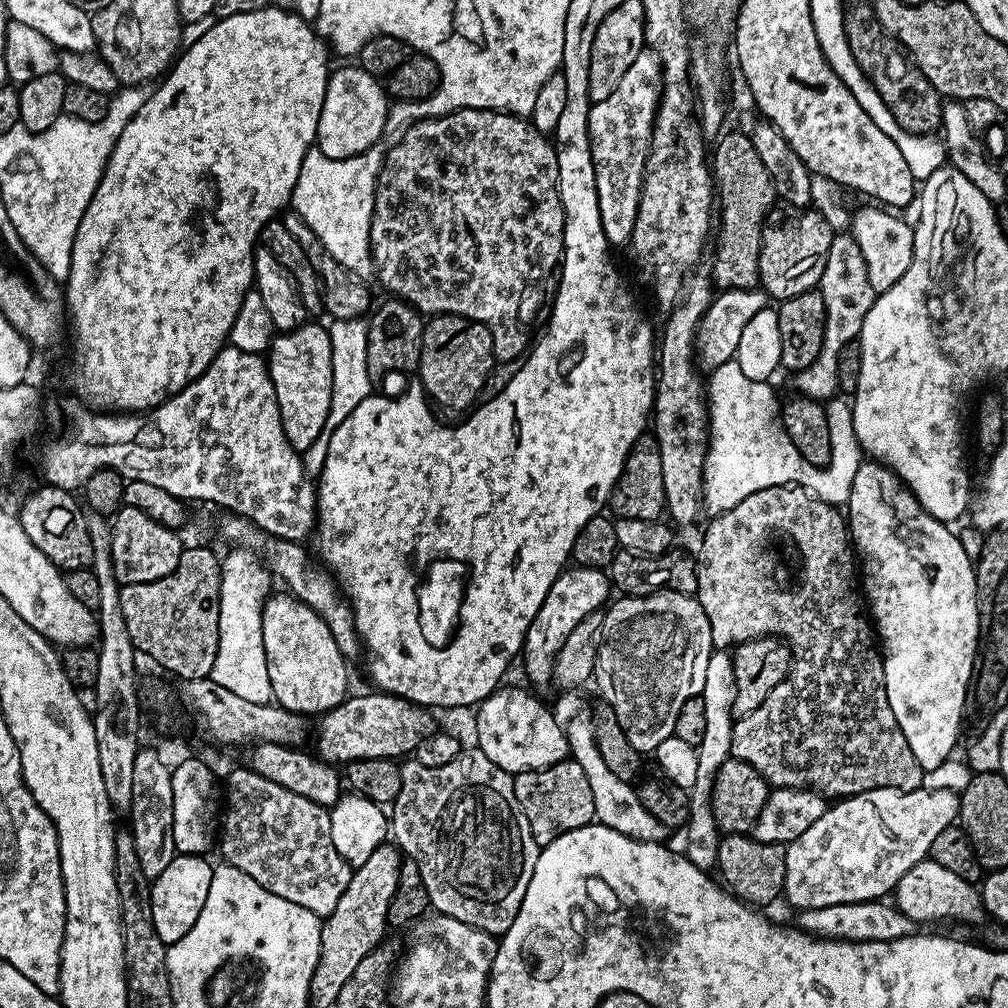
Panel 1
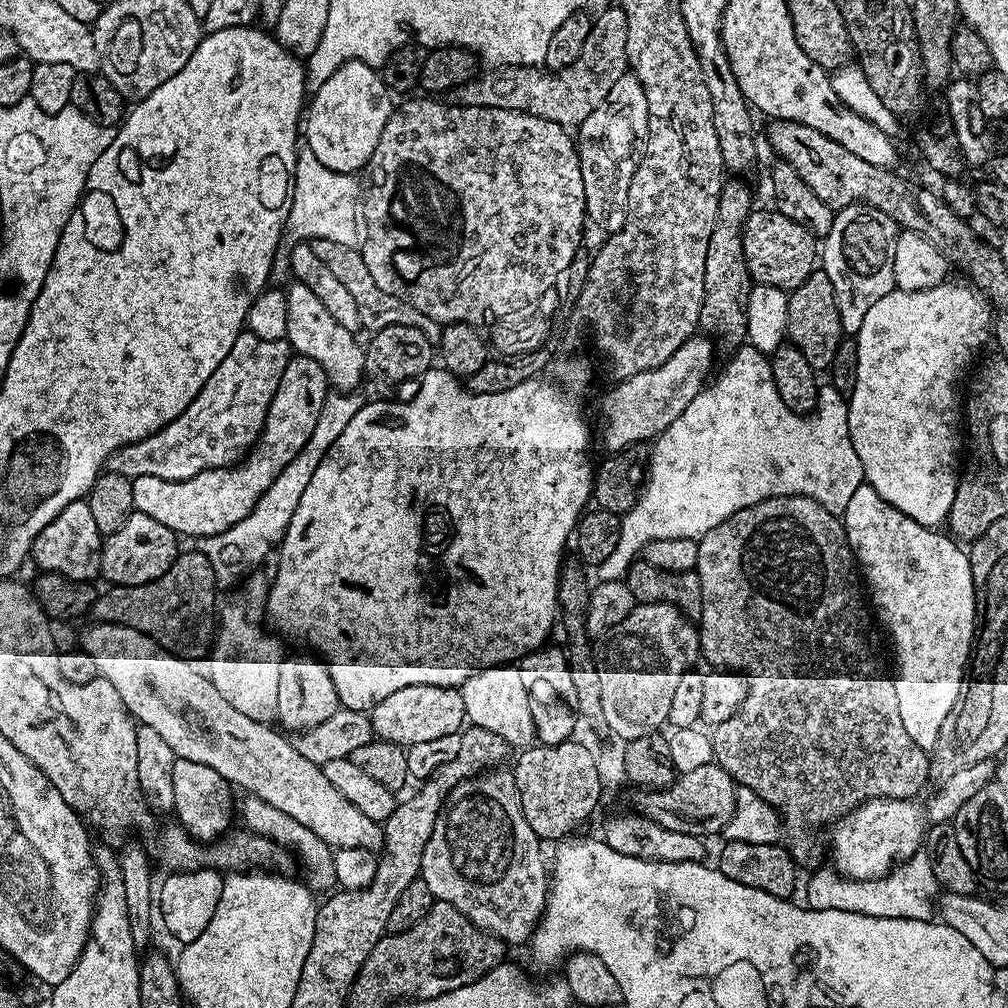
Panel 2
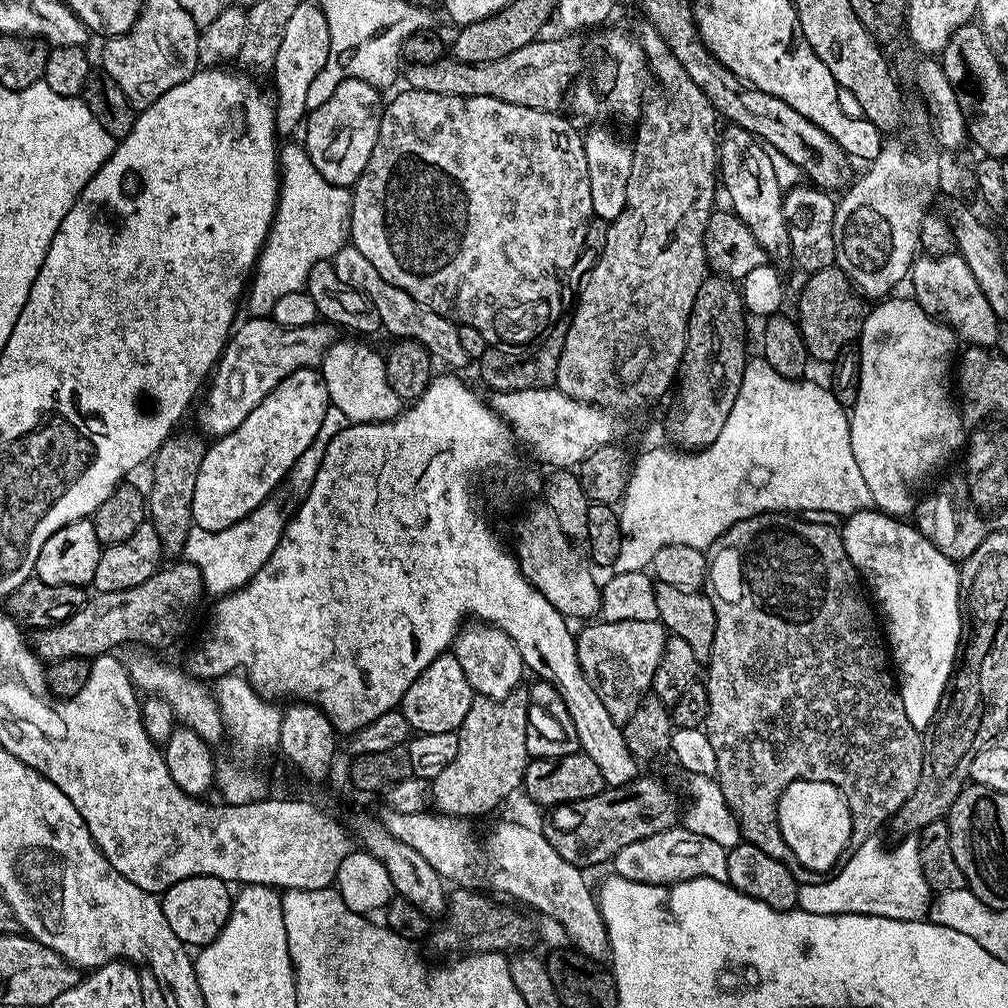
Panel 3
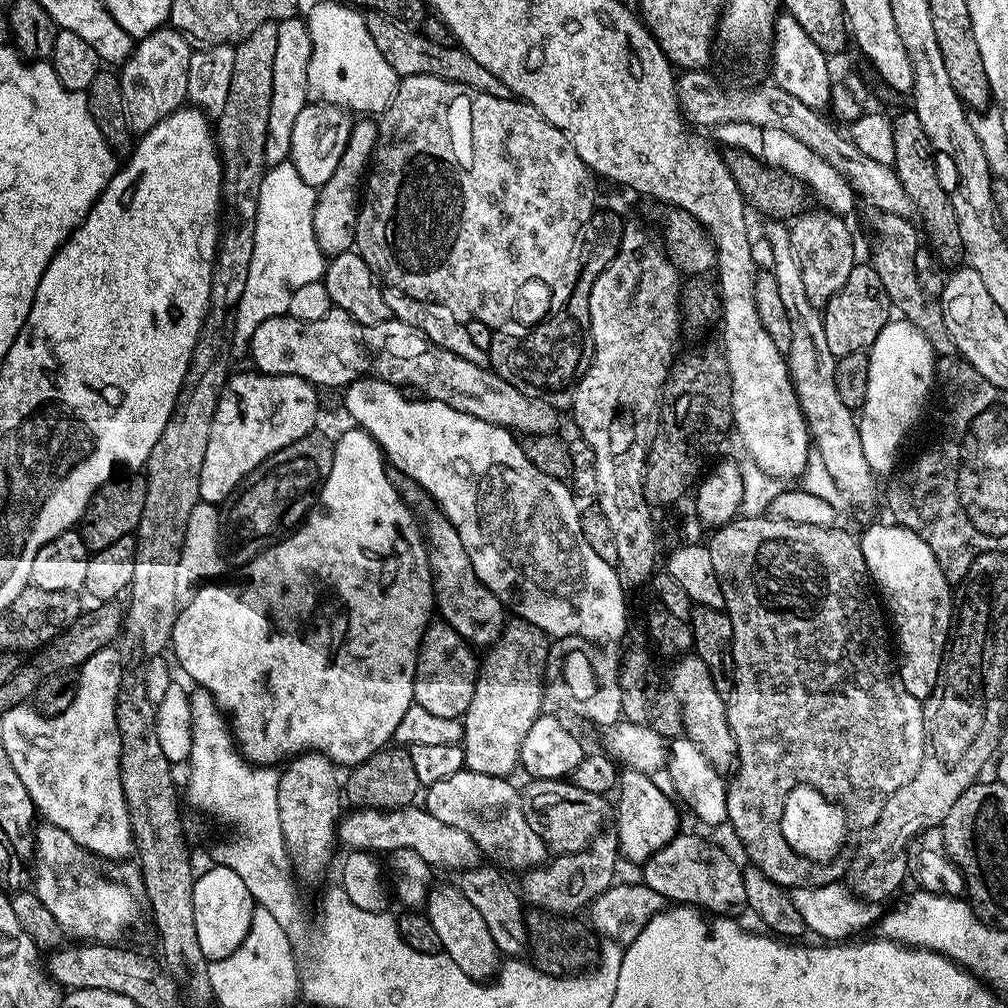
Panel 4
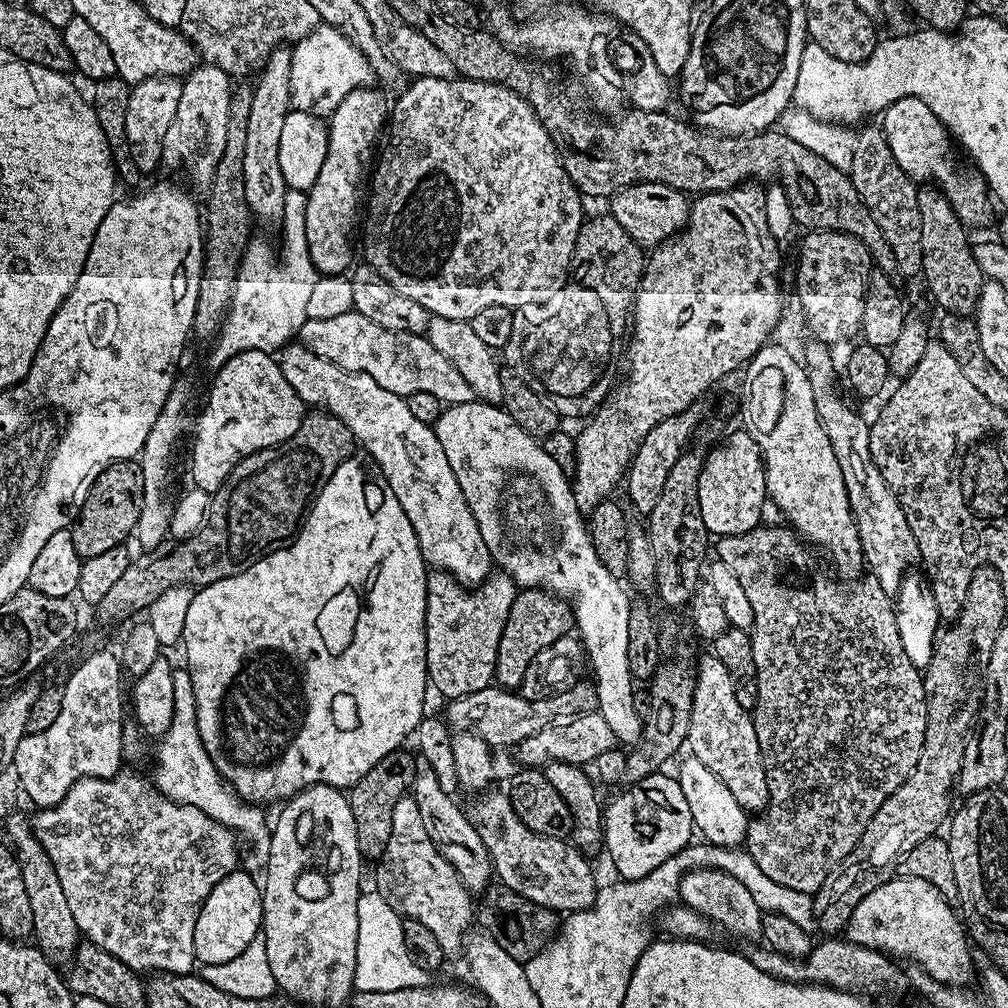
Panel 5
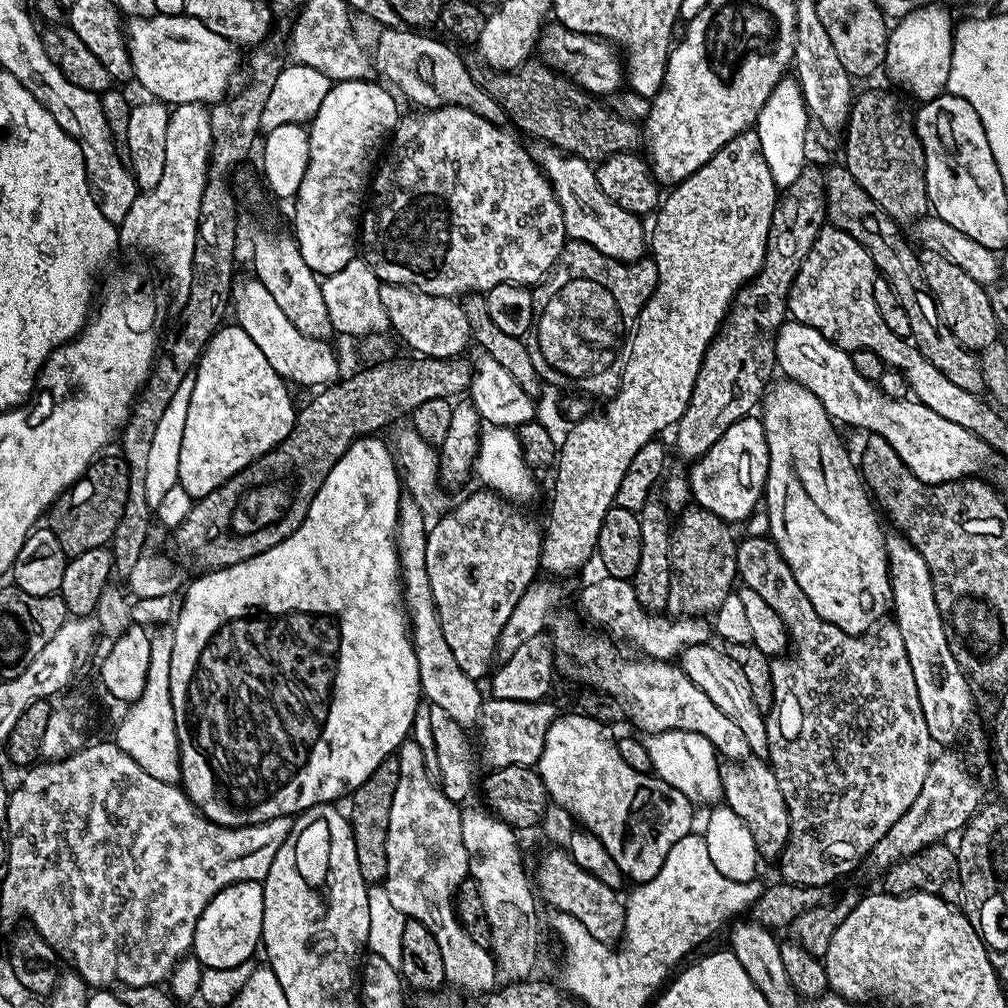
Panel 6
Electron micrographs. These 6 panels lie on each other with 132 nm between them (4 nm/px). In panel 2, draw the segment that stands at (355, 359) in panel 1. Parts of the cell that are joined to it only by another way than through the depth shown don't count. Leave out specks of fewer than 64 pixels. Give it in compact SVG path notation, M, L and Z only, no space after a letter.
M348 390L329 391L328 397L326 397L322 406L322 414L318 414L318 426L314 426L314 434L310 434L310 442L306 442L306 446L302 446L302 450L298 450L298 458L294 458L294 462L290 462L290 466L286 466L286 470L282 470L282 474L278 474L278 478L272 483L270 490L266 490L262 494L262 498L254 506L251 514L246 518L242 518L242 522L230 526L230 530L226 530L222 534L205 536L199 541L198 551L210 562L210 566L216 575L217 585L239 585L245 579L246 574L259 569L256 567L271 552L273 555L274 549L284 539L286 530L290 526L290 518L294 518L294 510L298 510L298 501L301 500L302 493L305 492L306 486L310 483L310 478L314 478L314 470L318 470L318 462L322 462L322 458L330 450L330 446L338 438L338 434L342 434L342 430L346 430L346 422L350 422L350 418L354 418L354 414L358 414L360 407L366 403L365 397L356 395L360 394L353 394Z

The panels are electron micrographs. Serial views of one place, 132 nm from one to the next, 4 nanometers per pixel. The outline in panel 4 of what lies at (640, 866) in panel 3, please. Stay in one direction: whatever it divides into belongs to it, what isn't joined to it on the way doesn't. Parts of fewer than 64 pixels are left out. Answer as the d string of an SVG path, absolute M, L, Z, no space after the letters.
M677 834L666 847L658 850L648 860L643 861L644 876L642 882L651 890L664 896L665 901L676 906L691 906L708 914L732 914L735 908L743 909L746 905L746 886L741 865L736 865L722 849L700 836Z

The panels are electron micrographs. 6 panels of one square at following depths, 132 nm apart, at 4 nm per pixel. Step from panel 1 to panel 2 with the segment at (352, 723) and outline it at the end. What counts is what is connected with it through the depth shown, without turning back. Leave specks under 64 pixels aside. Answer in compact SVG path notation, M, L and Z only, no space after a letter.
M405 686L404 689L382 698L370 713L373 733L379 739L389 740L405 749L418 742L430 742L434 738L446 738L446 734L460 732L465 727L466 717L463 698L459 688L446 686Z

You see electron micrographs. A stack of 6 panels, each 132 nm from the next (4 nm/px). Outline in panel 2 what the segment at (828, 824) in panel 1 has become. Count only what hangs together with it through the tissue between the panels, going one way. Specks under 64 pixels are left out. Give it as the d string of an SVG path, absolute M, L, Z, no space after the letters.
M991 759L962 766L950 778L946 778L928 800L929 820L915 799L891 800L883 796L865 800L851 812L841 815L835 821L836 829L832 832L832 860L836 863L835 871L849 880L876 880L893 867L897 858L907 857L925 843L926 829L932 824L951 821L956 811L965 804L978 790L993 783L996 765Z

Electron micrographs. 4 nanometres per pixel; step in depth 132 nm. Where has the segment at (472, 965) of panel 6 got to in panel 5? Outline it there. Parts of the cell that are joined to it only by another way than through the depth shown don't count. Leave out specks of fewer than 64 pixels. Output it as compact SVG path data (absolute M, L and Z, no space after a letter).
M406 794L394 806L394 826L390 826L390 842L380 855L376 868L375 891L401 917L422 922L438 938L445 957L461 955L466 944L468 923L474 920L474 896L456 873L456 865L426 834L422 814L418 814L418 802Z

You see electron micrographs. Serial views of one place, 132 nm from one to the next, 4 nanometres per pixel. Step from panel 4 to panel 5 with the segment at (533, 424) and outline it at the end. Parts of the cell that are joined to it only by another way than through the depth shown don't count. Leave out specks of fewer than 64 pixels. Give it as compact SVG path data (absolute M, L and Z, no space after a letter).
M355 310L338 314L338 318L307 320L300 327L298 340L315 356L334 362L334 366L342 366L342 370L370 374L378 386L386 386L386 390L399 396L407 397L425 391L448 406L477 399L470 384L462 378L454 364L434 348L427 335L391 332Z

